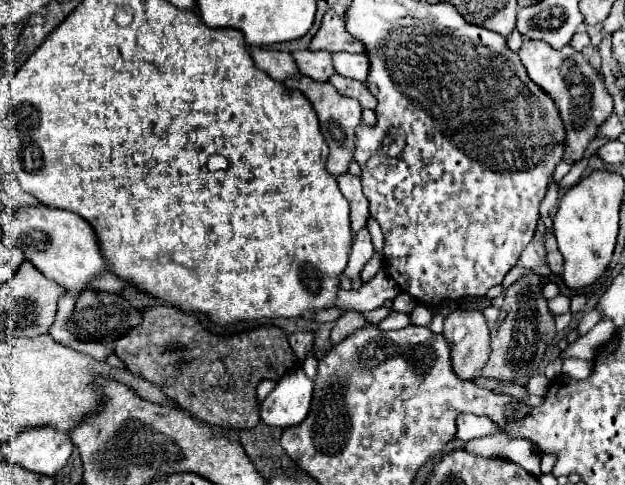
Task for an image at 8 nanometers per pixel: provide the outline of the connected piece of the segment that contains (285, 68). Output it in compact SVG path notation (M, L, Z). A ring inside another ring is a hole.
M252 48L250 52L258 68L262 68L270 78L278 82L284 82L286 78L300 74L294 58L288 52L274 52L274 50L262 50L262 48Z

